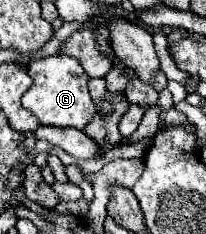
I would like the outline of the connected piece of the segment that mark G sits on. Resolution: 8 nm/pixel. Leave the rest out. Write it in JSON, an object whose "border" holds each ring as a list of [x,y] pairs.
{"border":[[[55,54],[55,56],[45,56],[45,58],[35,58],[27,64],[29,68],[29,76],[33,78],[31,88],[23,94],[21,104],[35,114],[41,124],[45,126],[71,126],[77,130],[83,130],[87,126],[87,122],[91,122],[95,118],[95,102],[91,100],[87,82],[89,76],[87,72],[79,66],[77,58],[65,56],[65,54]]]}

